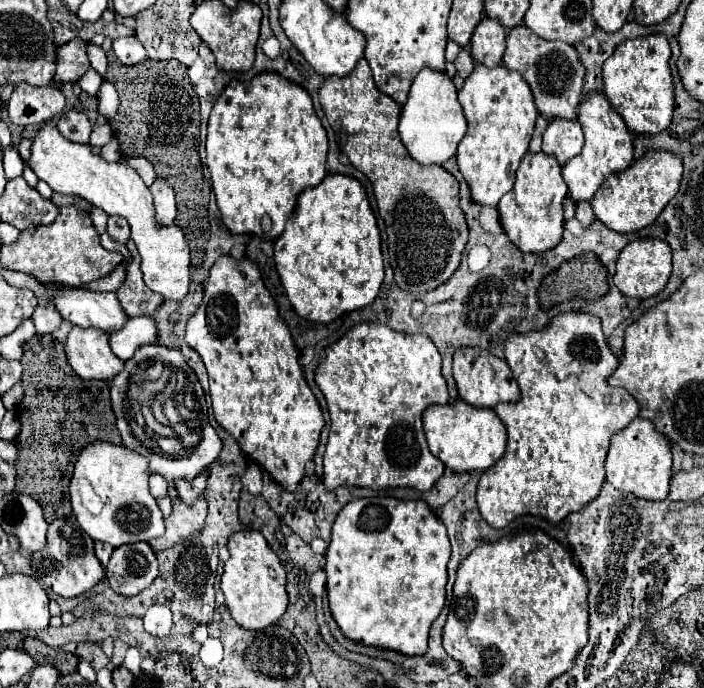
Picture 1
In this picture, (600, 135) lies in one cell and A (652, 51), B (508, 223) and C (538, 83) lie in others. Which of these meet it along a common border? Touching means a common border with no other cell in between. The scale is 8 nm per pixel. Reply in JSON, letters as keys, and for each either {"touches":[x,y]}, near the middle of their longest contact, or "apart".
{"A":{"touches":[617,111]},"B":{"touches":[564,180]},"C":{"touches":[577,106]}}

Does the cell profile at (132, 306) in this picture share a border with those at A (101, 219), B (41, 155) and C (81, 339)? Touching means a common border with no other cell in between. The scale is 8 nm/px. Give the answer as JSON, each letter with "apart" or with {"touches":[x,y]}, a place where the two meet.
{"A":"apart","B":{"touches":[142,271]},"C":"apart"}

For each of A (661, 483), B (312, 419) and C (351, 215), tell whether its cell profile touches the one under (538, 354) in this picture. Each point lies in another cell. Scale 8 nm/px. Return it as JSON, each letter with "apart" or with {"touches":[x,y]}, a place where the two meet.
{"A":{"touches":[609,445]},"B":"apart","C":"apart"}

